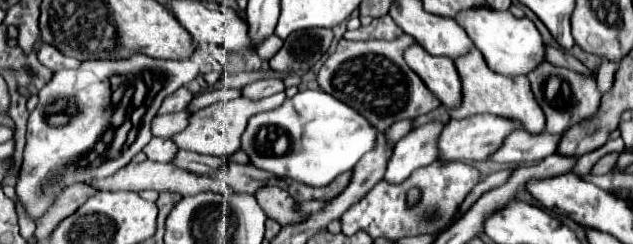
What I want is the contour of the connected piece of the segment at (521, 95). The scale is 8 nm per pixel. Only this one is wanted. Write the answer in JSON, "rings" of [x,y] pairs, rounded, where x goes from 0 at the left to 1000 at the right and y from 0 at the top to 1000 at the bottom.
{"rings":[[[746,201],[746,217],[739,217],[739,234],[727,234],[727,250],[717,250],[717,258],[727,299],[727,332],[733,340],[733,414],[720,463],[711,463],[711,480],[736,488],[736,480],[746,480],[755,463],[774,463],[774,471],[787,471],[787,480],[796,480],[806,496],[818,496],[825,512],[825,529],[840,553],[850,553],[859,537],[863,480],[859,480],[859,455],[853,447],[853,430],[840,381],[837,332],[831,316],[803,324],[803,316],[793,316],[793,307],[774,291],[755,201]]]}

